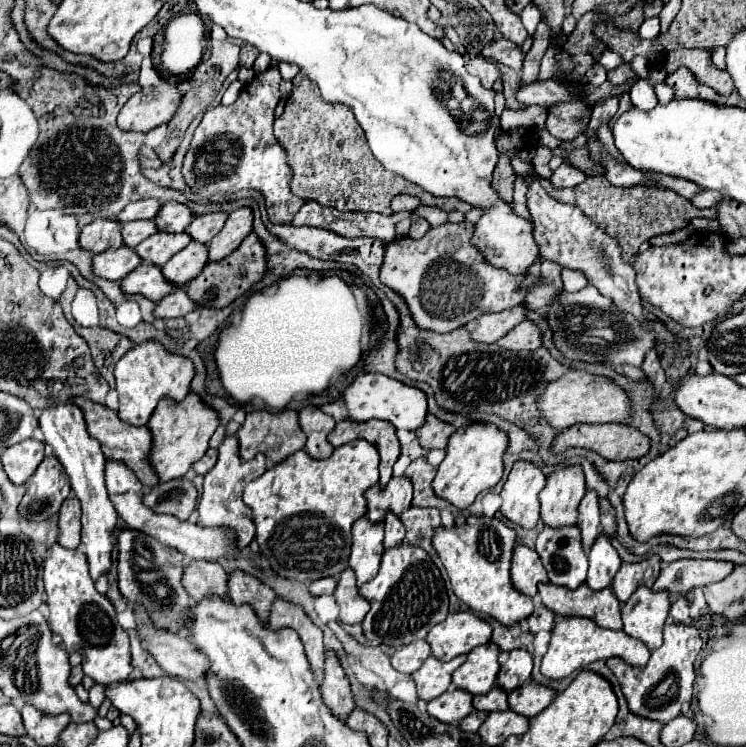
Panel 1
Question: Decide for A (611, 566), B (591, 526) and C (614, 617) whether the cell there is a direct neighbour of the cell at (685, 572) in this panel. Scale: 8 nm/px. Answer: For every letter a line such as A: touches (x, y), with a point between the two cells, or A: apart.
A: apart
B: apart
C: apart

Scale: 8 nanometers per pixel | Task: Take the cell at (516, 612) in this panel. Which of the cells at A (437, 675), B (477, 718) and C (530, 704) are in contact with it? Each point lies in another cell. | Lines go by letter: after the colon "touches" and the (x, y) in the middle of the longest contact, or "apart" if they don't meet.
A: apart
B: apart
C: apart

